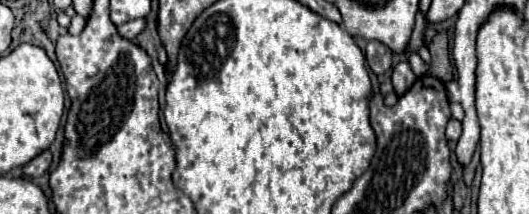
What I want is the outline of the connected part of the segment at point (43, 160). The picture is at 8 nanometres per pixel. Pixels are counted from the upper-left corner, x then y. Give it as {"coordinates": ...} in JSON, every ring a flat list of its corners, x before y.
{"coordinates":[[45,150,39,157,31,159,31,161,27,163,27,167,23,167,23,173,25,173,25,175,31,175,31,177,39,177,39,175,43,175,43,173,49,169,51,163,52,154,49,150]]}

